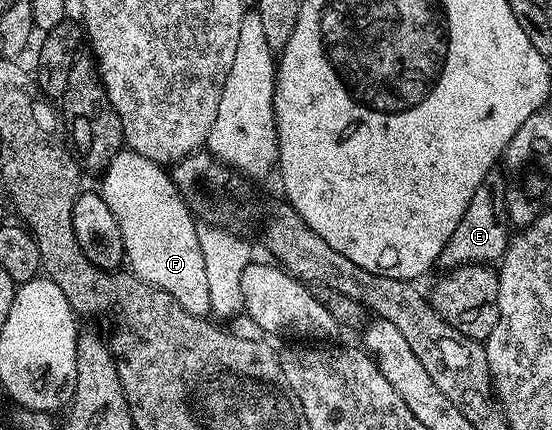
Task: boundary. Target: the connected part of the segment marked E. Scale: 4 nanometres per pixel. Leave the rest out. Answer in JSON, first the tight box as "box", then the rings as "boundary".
{"box":[441,173,512,269],"boundary":[[[499,173],[489,174],[477,189],[477,193],[473,193],[473,201],[469,201],[469,209],[465,209],[465,217],[461,217],[457,229],[453,229],[453,237],[449,237],[441,256],[442,266],[454,269],[467,264],[491,265],[502,260],[509,242],[507,230],[512,230],[512,227],[511,218],[507,215],[504,176]]]}

